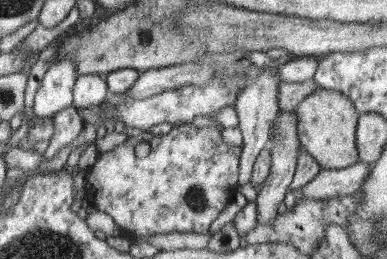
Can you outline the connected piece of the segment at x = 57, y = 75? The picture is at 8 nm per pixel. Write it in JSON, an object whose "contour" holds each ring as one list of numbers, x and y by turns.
{"contour":[[62,58,54,62,42,77,42,84,38,87,34,97,33,112,38,119,52,118,58,111,73,105,73,87,78,79,78,70,72,58]]}

